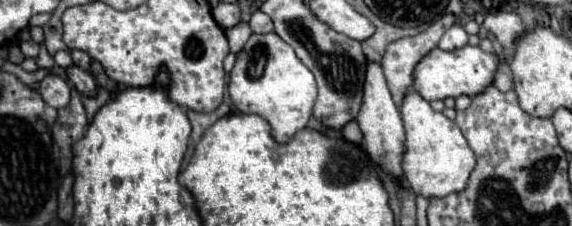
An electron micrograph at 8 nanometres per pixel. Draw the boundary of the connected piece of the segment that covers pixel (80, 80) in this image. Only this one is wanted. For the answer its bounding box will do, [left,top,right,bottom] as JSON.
[67,65,97,97]

